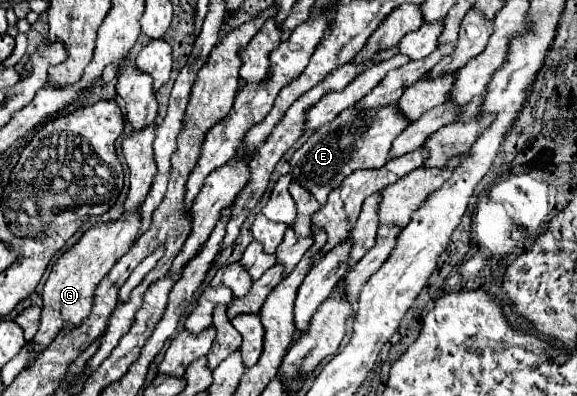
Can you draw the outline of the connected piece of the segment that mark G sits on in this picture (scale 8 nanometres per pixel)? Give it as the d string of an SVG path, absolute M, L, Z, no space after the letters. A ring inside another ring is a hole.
M121 215L121 219L115 223L95 225L91 231L87 231L77 241L77 245L73 249L69 249L63 257L57 259L57 263L53 265L53 271L43 287L43 293L41 293L45 305L43 305L43 313L41 313L39 331L27 343L27 349L29 349L27 367L31 367L35 363L35 359L41 355L41 351L47 349L65 327L79 327L79 323L91 313L95 287L111 271L111 267L119 261L119 257L131 249L131 245L137 239L139 225L141 225L139 215Z

